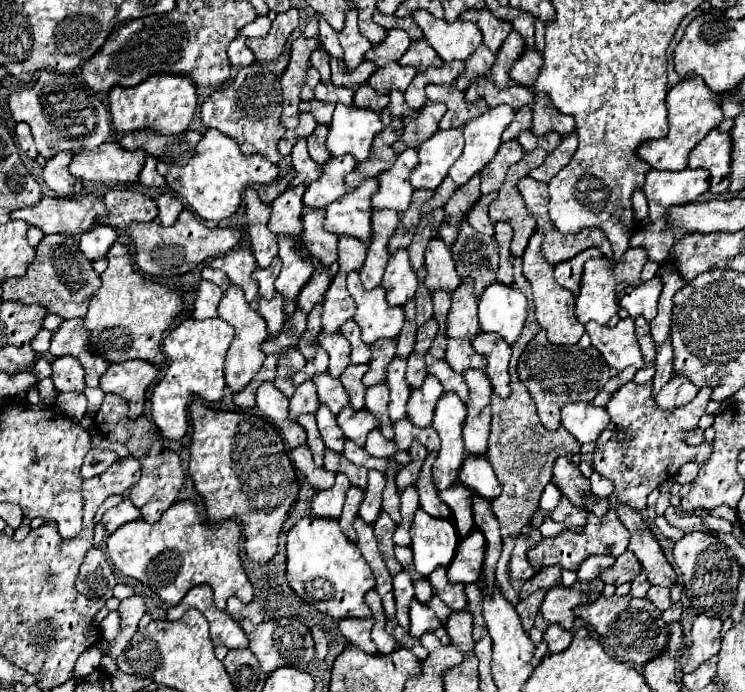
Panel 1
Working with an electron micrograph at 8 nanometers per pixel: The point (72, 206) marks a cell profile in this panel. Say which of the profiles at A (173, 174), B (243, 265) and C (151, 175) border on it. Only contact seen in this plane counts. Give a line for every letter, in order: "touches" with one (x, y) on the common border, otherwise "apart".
A: apart
B: apart
C: apart

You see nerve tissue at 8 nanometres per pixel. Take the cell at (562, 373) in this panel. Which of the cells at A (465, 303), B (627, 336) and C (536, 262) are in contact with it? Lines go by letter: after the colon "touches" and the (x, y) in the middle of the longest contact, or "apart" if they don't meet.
A: apart
B: touches (601, 355)
C: touches (563, 344)

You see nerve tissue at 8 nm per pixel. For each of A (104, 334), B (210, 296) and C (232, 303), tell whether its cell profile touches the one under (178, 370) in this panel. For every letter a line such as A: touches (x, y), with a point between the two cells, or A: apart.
A: touches (162, 348)
B: touches (203, 319)
C: touches (229, 348)

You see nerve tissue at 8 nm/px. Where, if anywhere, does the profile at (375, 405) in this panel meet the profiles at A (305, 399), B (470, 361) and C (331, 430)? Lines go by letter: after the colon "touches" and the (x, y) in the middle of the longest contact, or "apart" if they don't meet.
A: apart
B: apart
C: apart

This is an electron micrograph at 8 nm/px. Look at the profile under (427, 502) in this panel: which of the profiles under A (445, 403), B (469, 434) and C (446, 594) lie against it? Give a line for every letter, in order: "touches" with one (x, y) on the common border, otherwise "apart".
A: touches (432, 475)
B: apart
C: apart

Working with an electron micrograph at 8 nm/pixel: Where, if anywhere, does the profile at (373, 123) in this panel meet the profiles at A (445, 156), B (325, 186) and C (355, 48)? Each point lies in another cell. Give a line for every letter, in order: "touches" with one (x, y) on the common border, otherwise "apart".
A: apart
B: touches (347, 154)
C: apart

